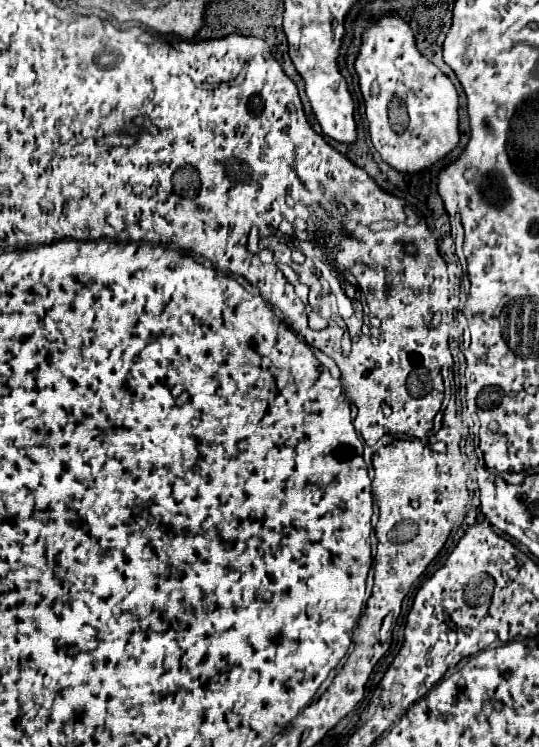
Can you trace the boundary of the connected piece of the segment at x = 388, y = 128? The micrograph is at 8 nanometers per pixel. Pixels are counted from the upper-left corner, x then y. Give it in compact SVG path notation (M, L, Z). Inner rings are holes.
M384 15L372 19L372 25L362 37L354 67L360 77L372 143L390 167L406 175L416 175L458 147L456 87L434 63L418 53L414 35L400 17Z

